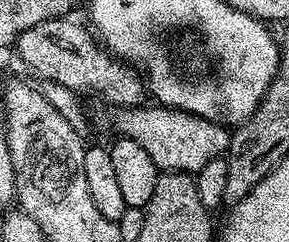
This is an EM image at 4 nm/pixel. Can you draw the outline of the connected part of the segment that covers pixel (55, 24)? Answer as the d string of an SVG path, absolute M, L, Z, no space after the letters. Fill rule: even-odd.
M70 17L49 19L40 21L40 25L32 25L32 29L24 29L24 33L20 33L16 44L16 55L21 59L23 68L27 72L35 71L39 80L59 82L60 85L67 86L68 89L77 93L91 91L92 94L99 95L104 102L112 103L116 109L143 106L148 99L147 92L144 90L143 76L135 68L123 63L121 59L114 58L85 26L82 28L72 20L73 18Z

